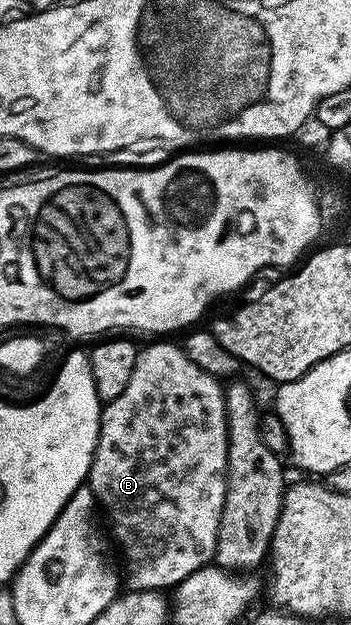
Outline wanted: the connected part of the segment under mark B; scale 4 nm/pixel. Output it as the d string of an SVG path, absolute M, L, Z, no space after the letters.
M173 343L142 346L127 389L101 408L101 428L87 480L104 518L105 515L109 518L108 530L111 535L113 530L121 546L125 558L123 583L128 590L164 592L213 559L228 468L229 430L222 380L203 373L187 357L184 346L176 347Z

